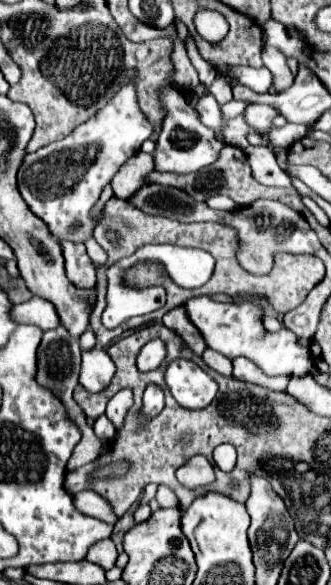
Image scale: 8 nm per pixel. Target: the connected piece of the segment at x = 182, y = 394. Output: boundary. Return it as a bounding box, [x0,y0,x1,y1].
[165,358,217,410]

